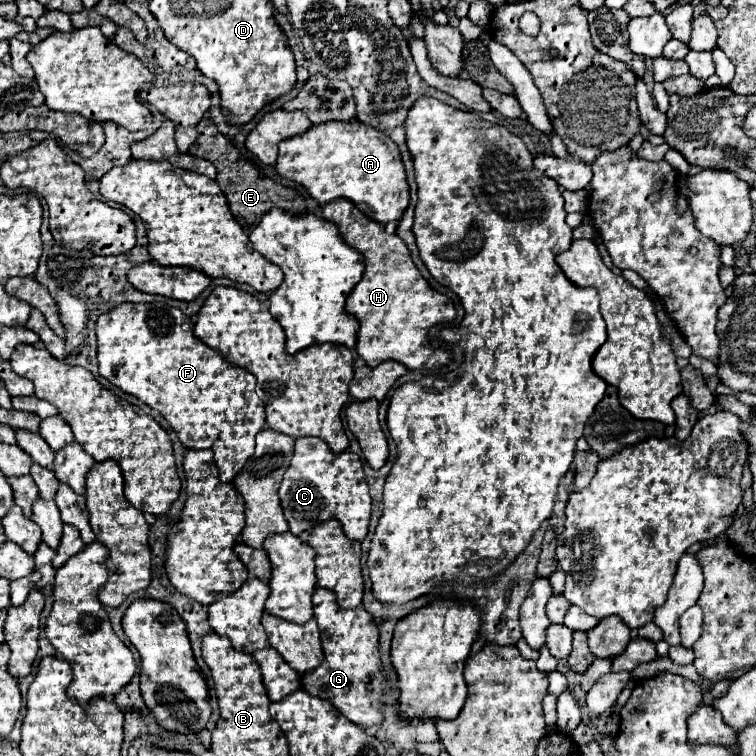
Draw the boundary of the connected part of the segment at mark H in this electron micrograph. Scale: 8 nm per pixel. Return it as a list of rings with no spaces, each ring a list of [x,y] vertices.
[[[350,200],[328,202],[324,206],[324,218],[336,222],[344,242],[366,258],[364,278],[346,298],[346,312],[360,320],[356,342],[358,356],[370,368],[376,368],[386,360],[400,362],[410,370],[434,370],[450,364],[452,354],[444,348],[438,348],[438,358],[432,358],[436,346],[432,346],[430,332],[438,324],[448,324],[456,318],[454,302],[430,288],[414,266],[404,242],[386,230],[384,224],[376,224],[376,220],[364,216]]]

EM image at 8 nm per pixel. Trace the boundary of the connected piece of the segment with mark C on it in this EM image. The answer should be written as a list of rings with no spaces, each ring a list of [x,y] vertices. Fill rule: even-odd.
[[[300,438],[294,446],[294,456],[290,468],[284,474],[280,484],[280,502],[284,508],[284,518],[292,534],[308,530],[308,526],[336,518],[344,534],[350,540],[362,542],[368,534],[368,520],[372,514],[372,500],[368,494],[368,484],[364,482],[362,460],[354,452],[332,454],[328,444],[320,438]]]

